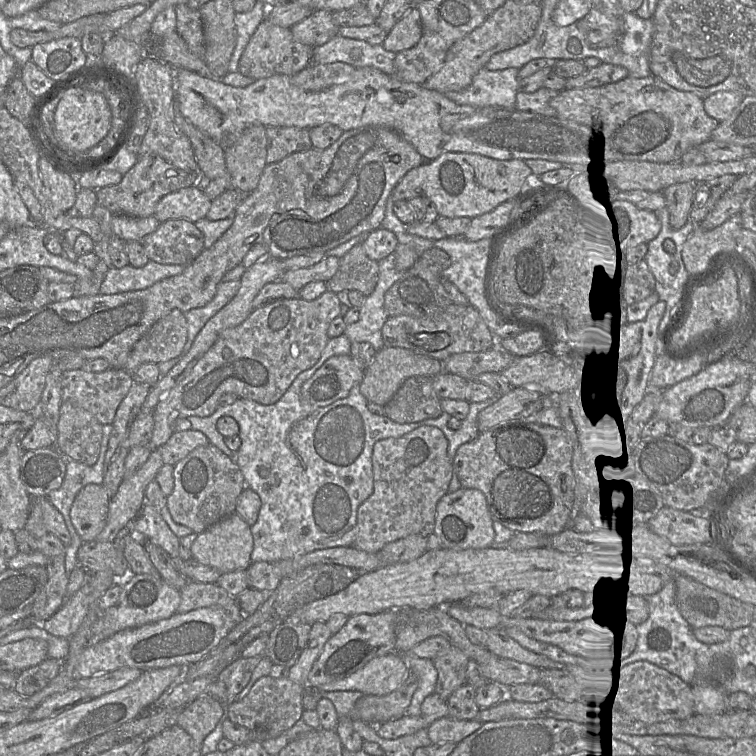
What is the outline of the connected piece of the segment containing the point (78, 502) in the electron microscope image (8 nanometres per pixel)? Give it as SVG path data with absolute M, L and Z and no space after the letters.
M88 484L77 493L70 518L82 542L97 538L106 525L111 497L102 484Z

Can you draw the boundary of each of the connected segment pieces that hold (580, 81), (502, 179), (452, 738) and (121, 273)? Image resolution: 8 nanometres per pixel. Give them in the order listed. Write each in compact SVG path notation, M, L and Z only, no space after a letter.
M600 63L587 69L583 74L566 79L565 89L599 87L615 83L626 78L628 70L622 66L610 63Z
M444 152L432 161L409 170L392 191L393 201L412 197L428 198L438 215L446 218L473 219L491 212L508 200L525 195L531 169L523 160L497 160L473 153Z
M445 716L428 725L427 732L432 743L454 742L458 743L468 735L480 728L482 723L478 720L457 720Z
M149 260L143 267L128 264L121 269L111 267L101 283L99 294L109 295L143 290L154 283L178 275L187 265L160 264Z

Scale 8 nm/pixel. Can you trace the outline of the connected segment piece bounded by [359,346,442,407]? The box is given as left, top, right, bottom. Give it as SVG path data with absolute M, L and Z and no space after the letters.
M384 346L375 352L364 372L359 388L368 402L384 407L406 379L413 376L435 376L440 372L442 372L442 365L437 359L417 354L406 348Z

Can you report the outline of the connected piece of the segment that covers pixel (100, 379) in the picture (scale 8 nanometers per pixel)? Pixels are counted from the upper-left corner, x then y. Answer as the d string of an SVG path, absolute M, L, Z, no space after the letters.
M109 368L102 372L87 372L83 369L68 370L63 372L61 377L61 400L86 410L101 425L112 425L116 411L132 384L132 375L124 369Z

